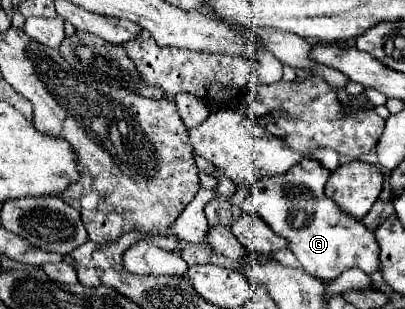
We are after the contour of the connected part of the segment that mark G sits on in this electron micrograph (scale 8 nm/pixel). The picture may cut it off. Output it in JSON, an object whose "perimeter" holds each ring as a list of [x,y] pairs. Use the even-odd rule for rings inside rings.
{"perimeter":[[[304,158],[288,174],[262,178],[256,186],[236,186],[236,192],[228,198],[244,212],[264,218],[264,222],[282,238],[288,240],[288,248],[296,254],[302,268],[322,280],[334,280],[348,268],[362,268],[366,274],[378,270],[378,244],[374,234],[358,220],[346,216],[324,194],[324,184],[330,178],[320,162]]]}

